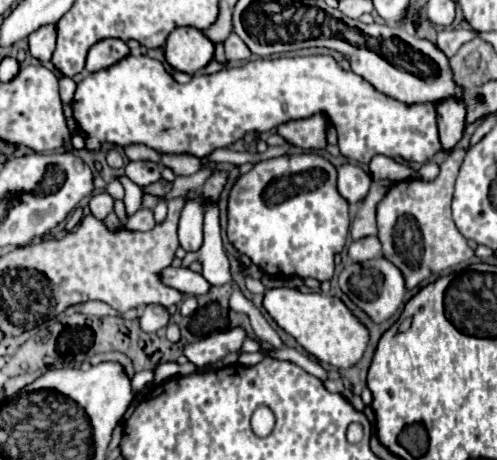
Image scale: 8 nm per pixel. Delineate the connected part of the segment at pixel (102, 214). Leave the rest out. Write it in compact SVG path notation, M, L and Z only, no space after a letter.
M108 192L92 194L88 206L90 206L90 212L92 212L96 218L104 220L110 212L114 212L114 198L112 198Z

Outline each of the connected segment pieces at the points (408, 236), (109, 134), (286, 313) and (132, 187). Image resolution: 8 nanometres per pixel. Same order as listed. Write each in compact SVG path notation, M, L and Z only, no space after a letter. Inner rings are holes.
M454 148L442 162L438 178L430 182L424 180L396 182L376 208L382 254L402 270L408 290L420 286L432 274L440 274L442 270L462 264L474 256L474 250L468 246L466 238L456 228L450 210L454 182L460 164L464 160L464 154L466 154L464 148Z
M316 54L316 56L296 56L296 58L258 58L258 60L252 60L240 68L226 68L226 70L220 70L216 74L196 74L192 76L192 80L188 84L178 84L166 70L164 66L154 60L154 58L148 58L148 56L124 56L124 60L120 60L120 64L112 64L112 68L104 68L100 72L94 72L94 74L88 74L80 84L78 84L78 90L74 94L74 104L72 104L72 112L74 112L74 118L76 122L80 124L80 128L86 130L88 138L86 138L86 148L90 150L96 150L96 144L102 144L102 142L112 142L112 144L118 144L118 146L128 146L128 144L146 144L150 148L154 148L156 152L176 152L176 154L194 154L194 156L208 156L214 148L226 148L230 146L232 142L240 140L244 136L244 132L270 132L274 130L276 126L288 122L288 120L300 120L300 118L308 118L308 116L314 116L314 114L326 114L336 132L338 132L338 146L340 146L340 152L342 156L346 156L348 160L354 160L358 164L368 164L372 160L372 156L376 154L384 154L388 158L402 158L404 162L418 162L418 164L424 164L426 160L430 160L438 150L440 150L440 140L438 140L438 126L436 126L436 108L432 104L416 104L416 106L406 106L398 100L392 100L388 96L384 96L382 92L378 92L370 82L366 82L362 76L356 76L352 70L342 70L340 64L330 56L330 54Z
M272 288L264 294L264 308L268 314L292 334L312 356L316 356L322 364L330 364L336 368L350 368L354 366L370 340L368 328L352 314L352 310L340 300L330 294L320 292L300 292L294 288Z
M118 176L118 180L122 182L124 190L126 190L126 196L124 196L124 204L126 204L126 212L128 216L132 216L140 204L142 204L142 188L138 184L132 184L132 180L128 180L128 176Z

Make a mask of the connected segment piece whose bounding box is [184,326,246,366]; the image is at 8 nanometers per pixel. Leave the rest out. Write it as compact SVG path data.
M234 326L234 328L228 328L228 332L214 332L200 342L188 344L184 354L196 366L204 366L226 358L230 352L232 354L240 352L244 340L246 340L246 330L242 326Z

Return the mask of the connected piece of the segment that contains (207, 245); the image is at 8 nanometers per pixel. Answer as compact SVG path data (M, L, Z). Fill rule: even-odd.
M214 200L204 202L204 242L200 250L188 252L184 256L182 266L189 267L194 260L202 264L202 276L212 286L232 284L230 262L222 248L222 238L220 238L220 212Z

